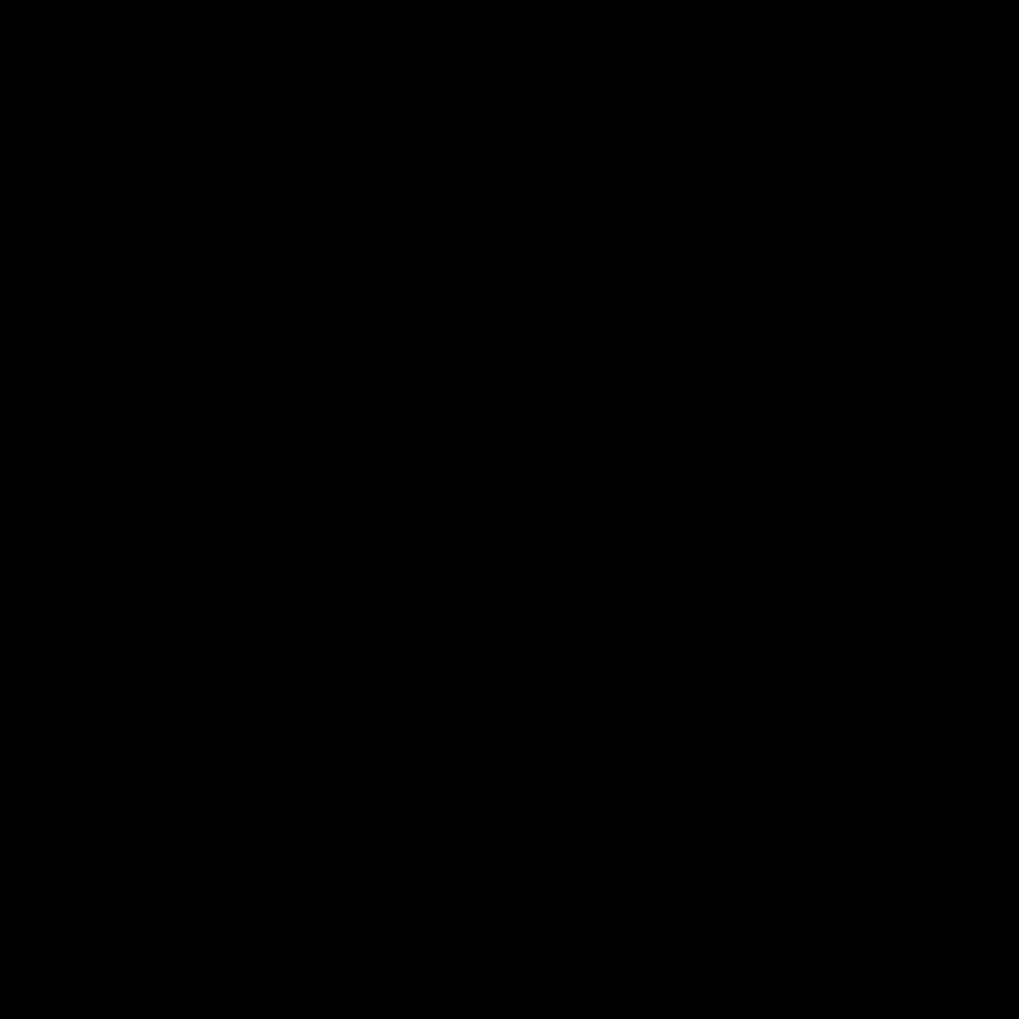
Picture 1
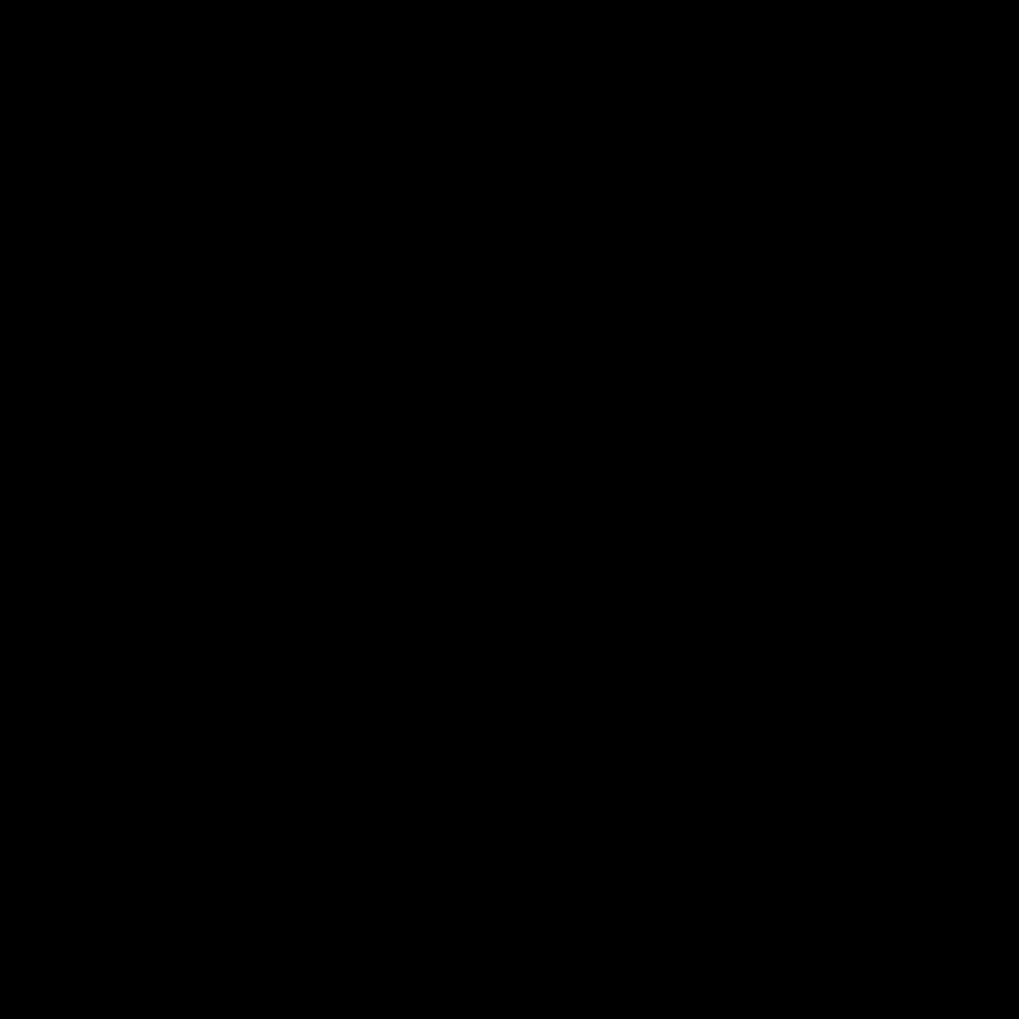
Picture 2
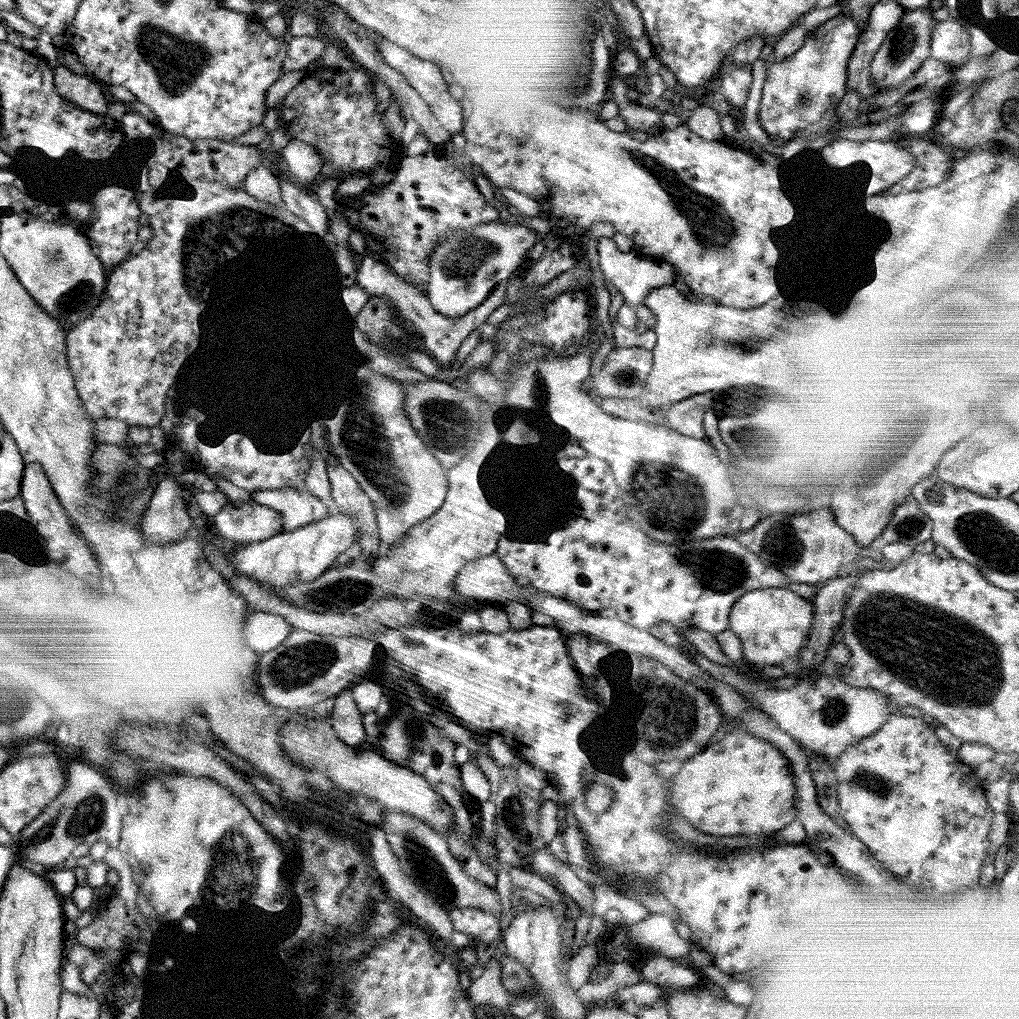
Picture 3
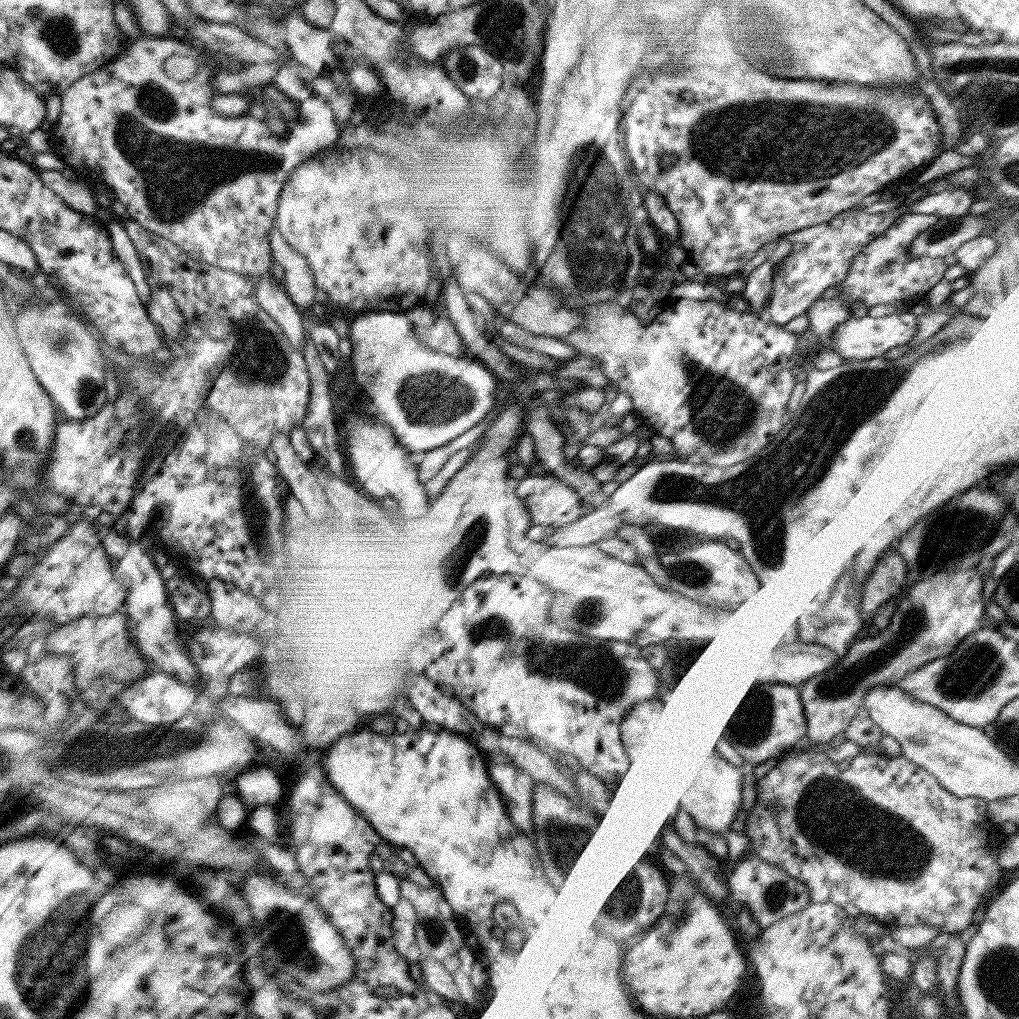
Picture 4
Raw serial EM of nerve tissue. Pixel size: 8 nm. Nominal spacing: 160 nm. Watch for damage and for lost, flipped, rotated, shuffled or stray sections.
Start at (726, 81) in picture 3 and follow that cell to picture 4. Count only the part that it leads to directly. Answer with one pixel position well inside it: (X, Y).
(759, 285)

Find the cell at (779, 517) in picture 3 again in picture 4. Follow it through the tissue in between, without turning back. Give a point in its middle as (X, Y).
(759, 721)

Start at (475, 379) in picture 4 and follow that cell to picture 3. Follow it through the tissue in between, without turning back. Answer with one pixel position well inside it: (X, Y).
(469, 263)

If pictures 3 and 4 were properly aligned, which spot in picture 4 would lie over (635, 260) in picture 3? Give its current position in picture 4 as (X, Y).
(632, 425)

